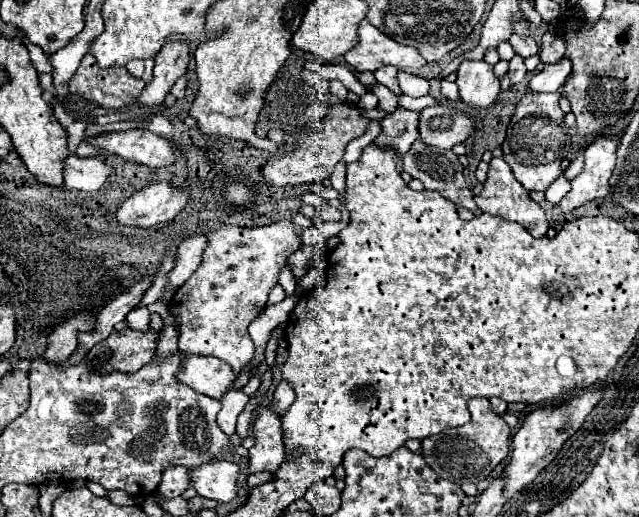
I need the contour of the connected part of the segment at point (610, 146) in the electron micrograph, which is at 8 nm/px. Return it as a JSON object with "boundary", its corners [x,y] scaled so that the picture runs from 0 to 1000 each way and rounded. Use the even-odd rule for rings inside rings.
{"boundary":[[[956,257],[950,265],[934,265],[915,292],[915,331],[894,350],[890,377],[875,393],[881,412],[928,389],[950,381],[956,373],[953,346],[966,315],[966,280],[975,257]]]}

